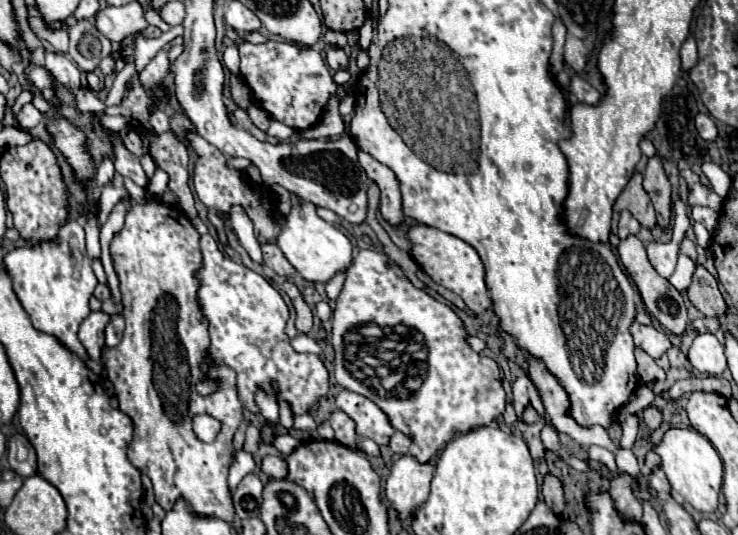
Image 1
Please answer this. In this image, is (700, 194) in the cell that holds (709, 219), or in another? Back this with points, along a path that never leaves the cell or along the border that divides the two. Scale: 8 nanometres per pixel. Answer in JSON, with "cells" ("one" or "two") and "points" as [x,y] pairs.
{"cells":"two","points":[[689,210],[692,210],[692,208],[696,206],[707,207],[708,209],[713,209],[714,211],[716,211],[716,213],[720,214]]}

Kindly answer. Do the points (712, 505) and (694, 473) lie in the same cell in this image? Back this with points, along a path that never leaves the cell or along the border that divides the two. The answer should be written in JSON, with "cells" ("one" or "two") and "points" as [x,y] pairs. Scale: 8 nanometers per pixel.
{"cells":"one","points":[[701,487]]}

